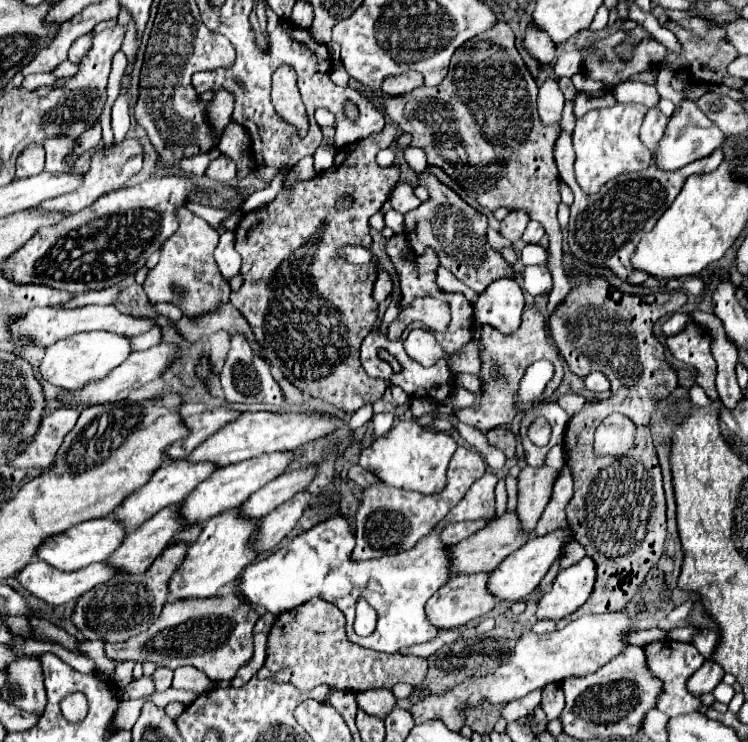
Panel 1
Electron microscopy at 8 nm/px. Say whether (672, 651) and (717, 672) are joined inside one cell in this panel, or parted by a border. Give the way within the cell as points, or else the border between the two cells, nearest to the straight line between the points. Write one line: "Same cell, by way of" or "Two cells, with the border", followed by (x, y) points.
Two cells, with the border (702, 695), (690, 692), (688, 680), (702, 666), (705, 659)

